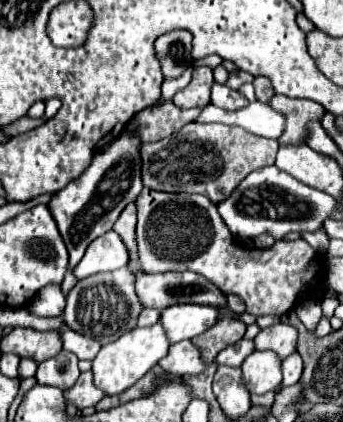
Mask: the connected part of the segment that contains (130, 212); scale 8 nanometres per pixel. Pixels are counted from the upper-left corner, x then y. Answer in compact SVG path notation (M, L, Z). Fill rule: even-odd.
M130 202L124 212L120 214L120 218L114 224L114 230L120 234L120 238L124 240L126 248L130 250L130 268L140 268L138 264L138 256L136 256L136 236L134 236L134 228L136 228L136 204Z

